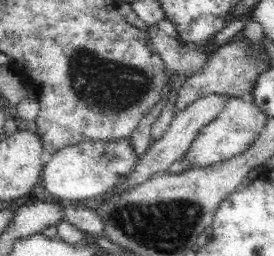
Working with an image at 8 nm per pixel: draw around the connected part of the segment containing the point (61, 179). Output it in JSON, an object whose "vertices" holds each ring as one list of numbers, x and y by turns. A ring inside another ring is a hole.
{"vertices":[[84,141,80,145,70,145,60,149,58,153,46,157,42,169,44,189,62,203,82,203,82,201,98,201,120,181,126,173,130,173,136,165,138,157,128,147,128,141]]}

